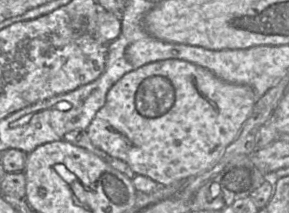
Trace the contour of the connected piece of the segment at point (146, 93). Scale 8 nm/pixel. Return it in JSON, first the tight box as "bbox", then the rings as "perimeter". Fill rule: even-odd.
{"bbox":[86,59,256,186],"perimeter":[[[167,59],[146,64],[118,80],[86,132],[94,146],[124,161],[136,175],[148,177],[159,186],[169,186],[211,169],[238,136],[256,101],[250,86],[227,83],[203,67]]]}

